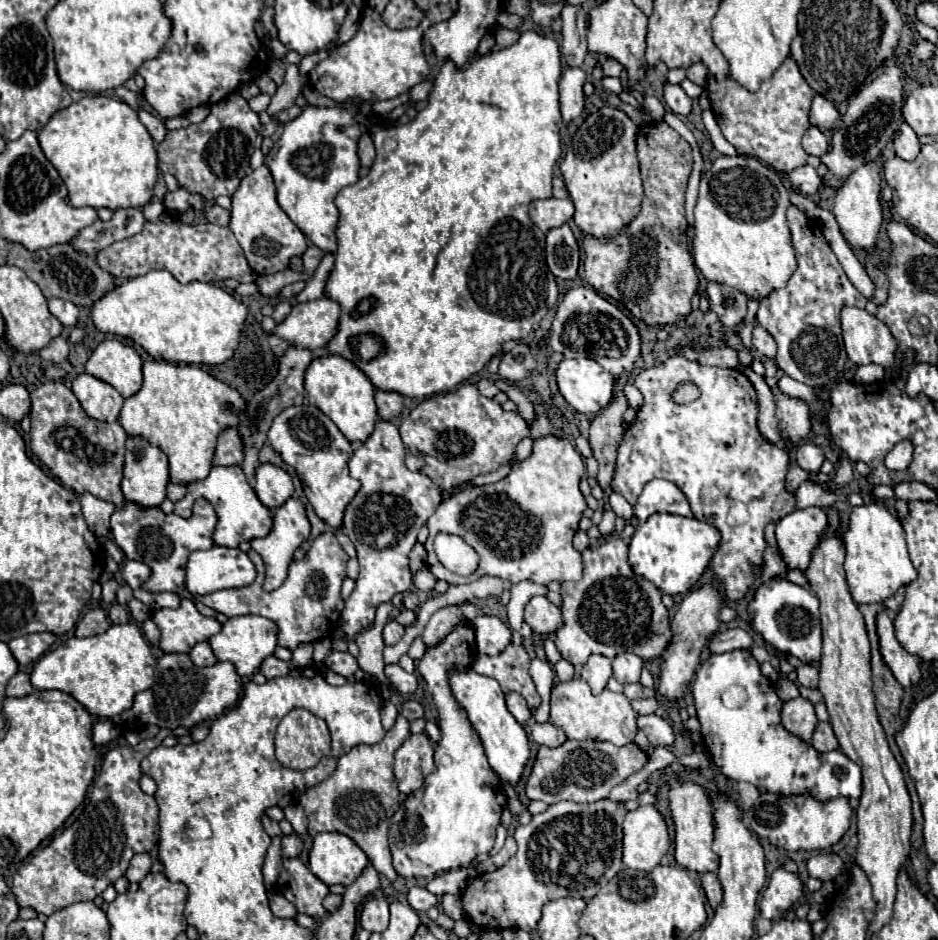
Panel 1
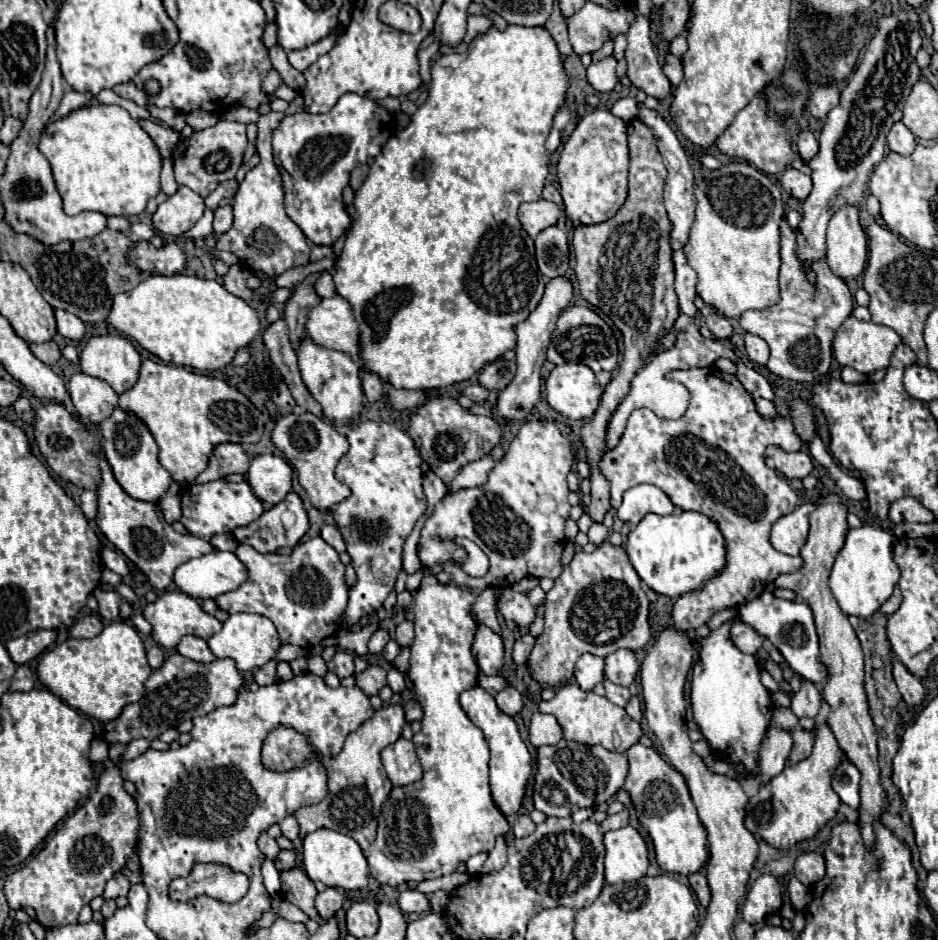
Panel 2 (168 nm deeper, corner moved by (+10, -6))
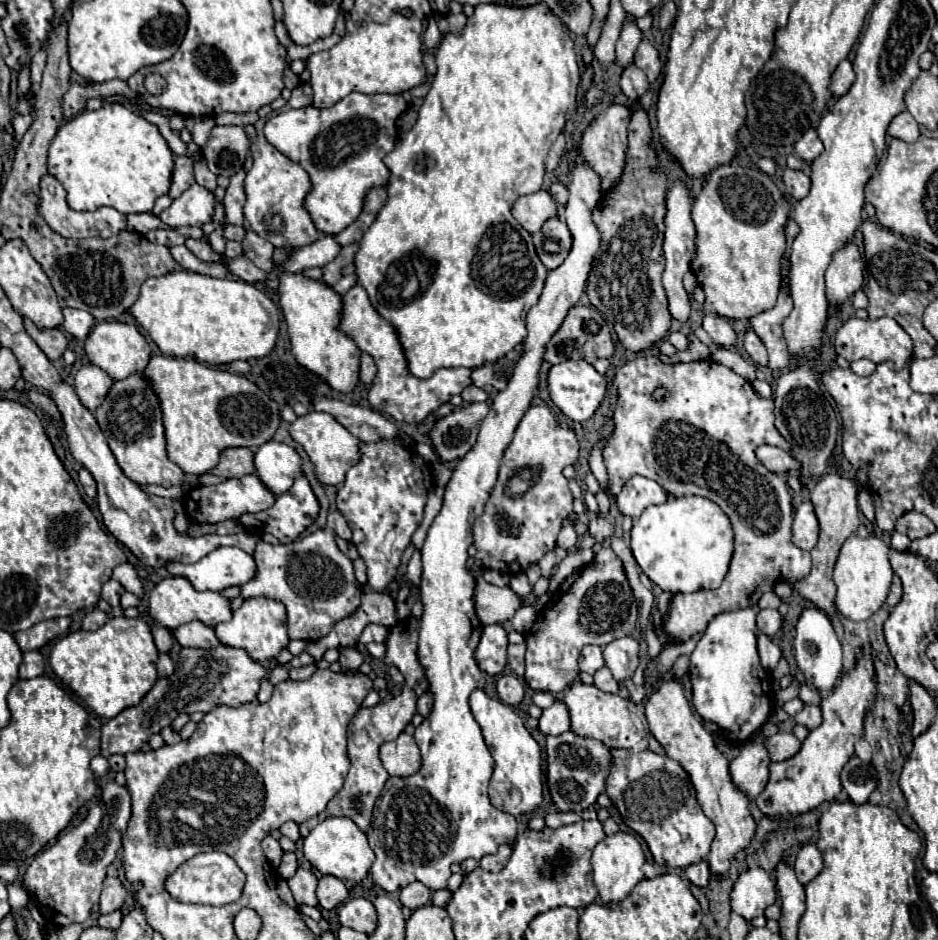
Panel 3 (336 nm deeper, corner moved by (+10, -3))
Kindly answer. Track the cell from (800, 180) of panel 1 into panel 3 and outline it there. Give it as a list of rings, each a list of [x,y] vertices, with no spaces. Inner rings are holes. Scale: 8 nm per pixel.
[[[786,169],[784,171],[784,185],[786,185],[786,191],[796,199],[804,199],[810,191],[810,179],[802,173],[802,171],[792,171],[792,169]]]

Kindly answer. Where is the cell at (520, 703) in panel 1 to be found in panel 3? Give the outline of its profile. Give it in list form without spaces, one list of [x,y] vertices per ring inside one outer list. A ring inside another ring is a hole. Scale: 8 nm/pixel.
[[[502,675],[496,681],[498,695],[508,705],[518,705],[524,697],[524,684],[516,675]]]

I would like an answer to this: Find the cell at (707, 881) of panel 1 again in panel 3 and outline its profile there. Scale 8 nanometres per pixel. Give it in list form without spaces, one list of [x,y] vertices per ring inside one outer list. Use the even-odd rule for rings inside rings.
[[[700,861],[700,863],[694,863],[686,869],[686,877],[690,879],[692,885],[696,887],[706,887],[708,885],[708,879],[710,879],[710,867],[708,867],[708,861]]]

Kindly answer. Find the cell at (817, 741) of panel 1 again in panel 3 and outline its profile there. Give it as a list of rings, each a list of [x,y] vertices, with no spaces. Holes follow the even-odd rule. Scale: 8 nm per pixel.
[[[776,733],[764,741],[766,749],[770,749],[772,761],[784,761],[794,757],[800,751],[800,741],[792,733]]]

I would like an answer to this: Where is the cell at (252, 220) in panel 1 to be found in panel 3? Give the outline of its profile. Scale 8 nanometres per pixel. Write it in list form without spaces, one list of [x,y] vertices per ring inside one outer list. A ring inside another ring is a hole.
[[[300,83],[294,91],[292,97],[288,99],[288,103],[282,109],[272,112],[265,118],[254,125],[256,127],[256,137],[252,139],[252,147],[250,147],[250,155],[252,155],[252,169],[246,175],[244,187],[246,187],[246,205],[244,205],[244,215],[246,221],[250,223],[250,227],[260,235],[270,239],[276,247],[294,247],[300,249],[312,241],[316,241],[320,237],[320,231],[316,229],[316,225],[312,223],[306,207],[304,207],[304,199],[310,193],[310,177],[308,173],[294,161],[290,161],[286,155],[282,155],[274,145],[270,145],[262,133],[262,127],[268,119],[282,111],[296,109],[296,107],[306,107],[312,105],[312,87],[308,83]],[[270,219],[280,219],[282,221],[282,229],[274,229],[274,225],[270,223]]]

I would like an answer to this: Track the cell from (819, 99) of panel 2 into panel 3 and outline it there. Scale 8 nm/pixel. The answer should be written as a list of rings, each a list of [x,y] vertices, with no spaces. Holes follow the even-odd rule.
[[[844,59],[832,75],[830,91],[834,97],[842,97],[850,89],[852,83],[854,83],[854,69],[852,69],[852,63],[848,59]]]

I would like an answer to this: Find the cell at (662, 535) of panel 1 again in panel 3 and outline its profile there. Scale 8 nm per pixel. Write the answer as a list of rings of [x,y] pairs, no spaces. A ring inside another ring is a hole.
[[[690,495],[690,497],[668,497],[662,505],[650,505],[634,521],[632,527],[632,553],[642,567],[642,571],[668,593],[694,593],[700,589],[718,589],[728,573],[728,565],[734,551],[734,533],[726,513],[710,499]]]

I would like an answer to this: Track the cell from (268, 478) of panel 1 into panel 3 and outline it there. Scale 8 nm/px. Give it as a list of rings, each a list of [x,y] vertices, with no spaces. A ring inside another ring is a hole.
[[[268,441],[258,447],[254,455],[254,465],[262,483],[274,495],[282,495],[290,489],[296,475],[300,473],[302,459],[294,447],[278,441]]]

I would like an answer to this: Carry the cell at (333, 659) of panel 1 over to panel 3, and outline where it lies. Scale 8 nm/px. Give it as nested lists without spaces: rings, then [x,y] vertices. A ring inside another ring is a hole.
[[[346,647],[346,649],[340,649],[340,665],[342,669],[358,669],[362,665],[364,657],[362,653],[356,649],[356,647]]]

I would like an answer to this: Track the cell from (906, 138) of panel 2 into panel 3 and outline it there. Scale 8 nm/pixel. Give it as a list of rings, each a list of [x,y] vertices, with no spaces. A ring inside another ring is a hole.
[[[902,111],[890,121],[888,135],[896,137],[896,139],[902,139],[902,141],[908,141],[908,143],[914,143],[918,139],[918,135],[920,135],[918,123],[914,121],[914,117],[910,117],[908,111]]]

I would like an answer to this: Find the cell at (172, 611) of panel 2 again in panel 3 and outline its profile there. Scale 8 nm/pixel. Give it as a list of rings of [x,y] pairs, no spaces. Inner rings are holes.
[[[166,577],[162,579],[150,593],[148,597],[148,609],[150,615],[164,627],[176,629],[192,619],[198,619],[206,623],[208,627],[216,627],[222,621],[230,621],[232,609],[230,609],[230,599],[226,599],[222,593],[216,591],[196,591],[186,577]]]

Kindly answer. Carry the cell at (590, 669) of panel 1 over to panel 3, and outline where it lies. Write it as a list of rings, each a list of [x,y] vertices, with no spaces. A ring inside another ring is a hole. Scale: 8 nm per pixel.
[[[586,645],[580,653],[580,671],[594,675],[598,669],[604,667],[604,657],[602,657],[602,647],[598,645]]]

